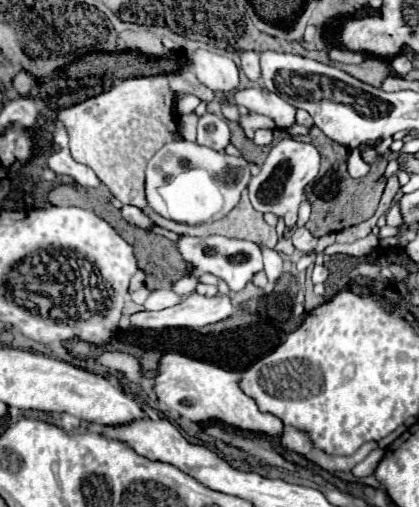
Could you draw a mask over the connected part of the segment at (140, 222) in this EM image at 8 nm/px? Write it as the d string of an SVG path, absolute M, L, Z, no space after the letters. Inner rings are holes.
M122 205L120 213L122 213L122 217L124 217L130 225L136 225L136 227L140 227L140 229L144 229L144 231L150 231L150 229L154 227L152 219L150 219L142 209L138 209L138 207L134 207L134 205Z

